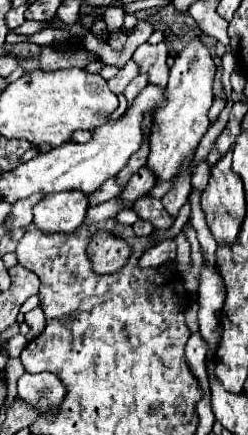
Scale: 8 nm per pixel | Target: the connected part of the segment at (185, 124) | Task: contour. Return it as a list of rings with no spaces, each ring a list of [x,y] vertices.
[[[199,39],[189,41],[189,45],[175,57],[167,83],[167,105],[155,113],[155,125],[149,135],[149,157],[145,167],[155,175],[157,183],[171,181],[181,165],[193,157],[201,137],[207,133],[207,111],[213,103],[213,75],[215,63]]]

